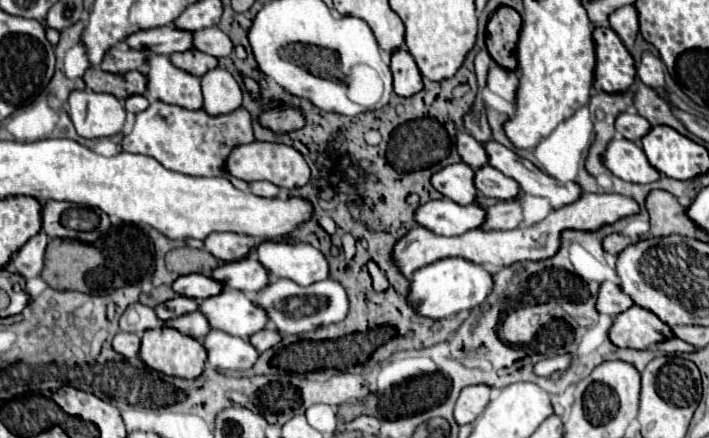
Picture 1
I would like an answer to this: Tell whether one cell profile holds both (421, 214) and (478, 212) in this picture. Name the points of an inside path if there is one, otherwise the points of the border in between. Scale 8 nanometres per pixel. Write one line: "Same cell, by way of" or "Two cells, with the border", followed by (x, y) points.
Same cell, by way of (449, 210)

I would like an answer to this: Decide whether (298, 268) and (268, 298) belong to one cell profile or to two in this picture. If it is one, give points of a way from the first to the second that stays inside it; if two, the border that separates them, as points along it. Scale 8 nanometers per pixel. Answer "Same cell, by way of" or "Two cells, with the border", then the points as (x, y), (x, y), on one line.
Two cells, with the border (272, 278), (288, 279), (300, 286), (306, 287), (332, 277)

